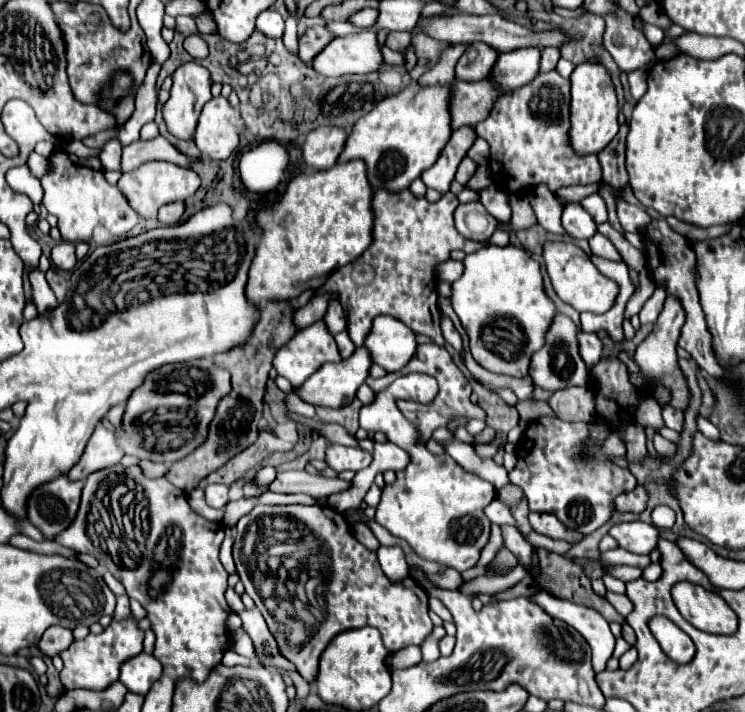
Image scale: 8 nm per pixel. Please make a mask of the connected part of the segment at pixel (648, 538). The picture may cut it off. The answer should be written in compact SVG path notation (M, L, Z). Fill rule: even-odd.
M643 521L619 523L619 525L611 527L609 535L617 539L619 547L623 547L631 553L639 553L639 555L649 555L651 551L655 551L657 541L659 541L659 529L655 525L643 523Z

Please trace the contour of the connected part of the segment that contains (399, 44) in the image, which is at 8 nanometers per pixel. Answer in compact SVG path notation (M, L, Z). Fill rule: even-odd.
M389 33L385 45L387 45L389 49L397 51L397 53L403 53L403 51L407 51L407 47L411 45L411 35L409 35L409 33Z

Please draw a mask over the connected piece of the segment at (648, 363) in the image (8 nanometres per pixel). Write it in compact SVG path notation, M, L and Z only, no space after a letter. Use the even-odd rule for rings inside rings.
M667 297L665 301L665 307L659 315L659 319L655 321L655 327L653 331L645 337L645 341L639 343L639 347L635 349L635 363L637 367L641 369L643 377L645 377L645 383L661 383L669 395L671 395L671 401L667 405L675 407L675 409L681 409L681 411L687 411L689 407L689 401L691 401L691 393L689 393L689 387L687 387L687 379L677 363L677 353L675 353L675 347L677 347L677 339L679 339L679 329L683 325L683 309L679 305L679 301L675 297Z

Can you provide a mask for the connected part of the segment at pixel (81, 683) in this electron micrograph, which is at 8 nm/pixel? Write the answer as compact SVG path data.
M129 615L125 619L113 619L111 625L99 635L87 635L81 641L73 641L69 649L61 653L61 659L65 663L61 671L61 683L65 685L65 689L83 687L83 689L101 691L109 687L113 681L119 679L121 663L143 651L143 637L145 633L143 629L139 629L137 619Z

